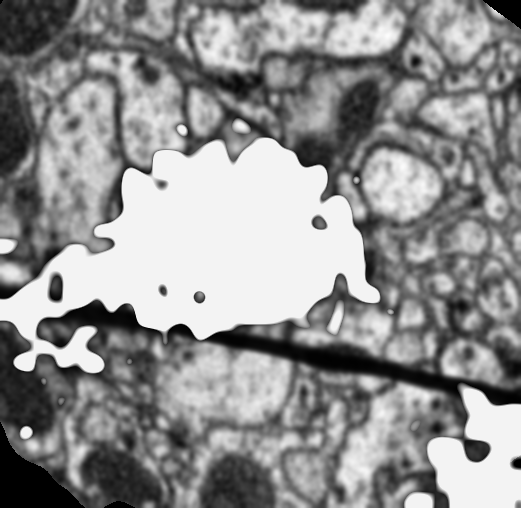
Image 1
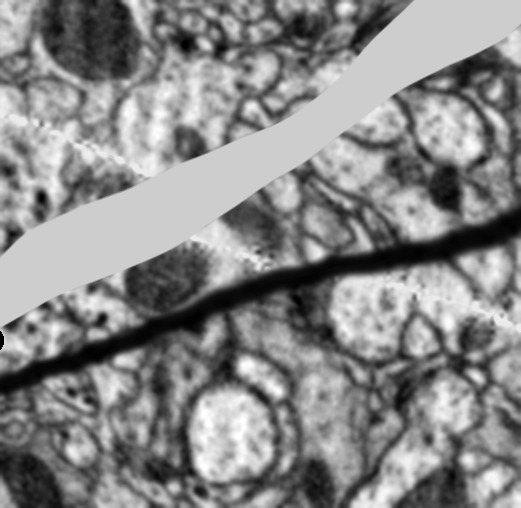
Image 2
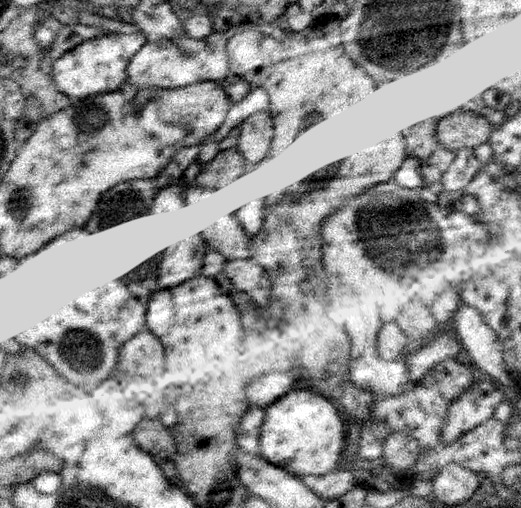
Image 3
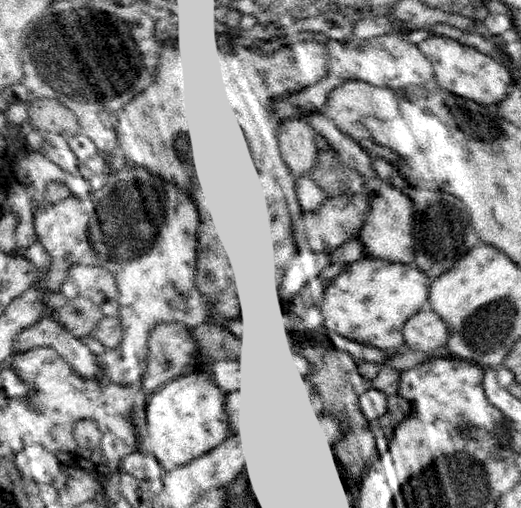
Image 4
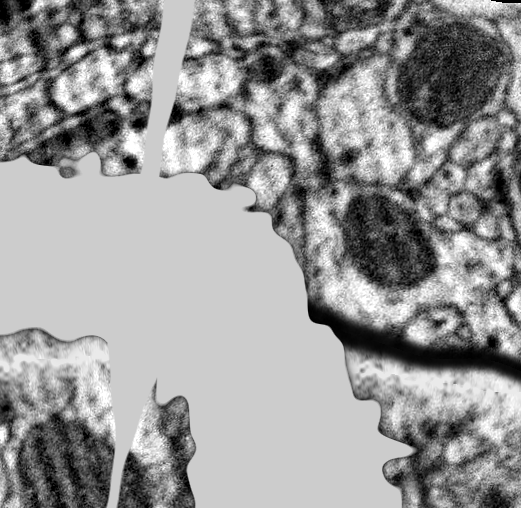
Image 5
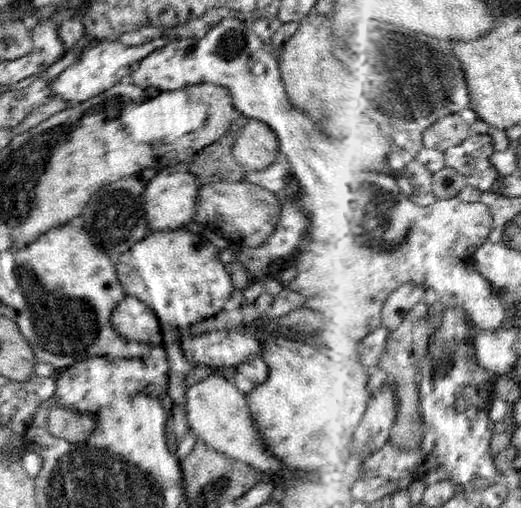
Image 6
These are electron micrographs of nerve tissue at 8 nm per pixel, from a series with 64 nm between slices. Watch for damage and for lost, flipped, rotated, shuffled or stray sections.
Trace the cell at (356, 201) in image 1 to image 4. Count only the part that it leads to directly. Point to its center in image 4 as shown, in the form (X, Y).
(233, 376)

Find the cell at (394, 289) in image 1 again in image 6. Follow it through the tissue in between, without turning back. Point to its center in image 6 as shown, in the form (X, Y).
(360, 246)

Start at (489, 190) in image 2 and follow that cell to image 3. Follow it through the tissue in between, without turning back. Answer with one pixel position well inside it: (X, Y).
(11, 55)

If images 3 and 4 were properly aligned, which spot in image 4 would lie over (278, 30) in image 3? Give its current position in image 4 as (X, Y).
(267, 41)

